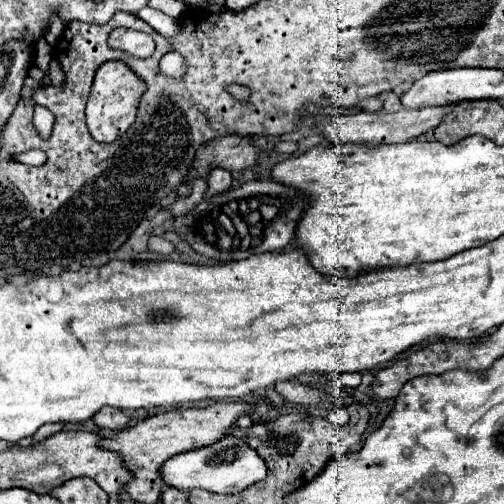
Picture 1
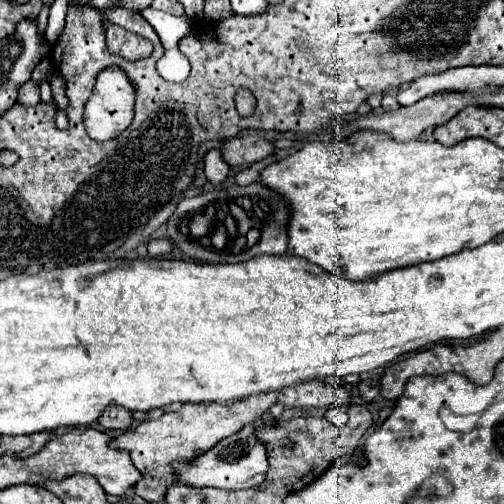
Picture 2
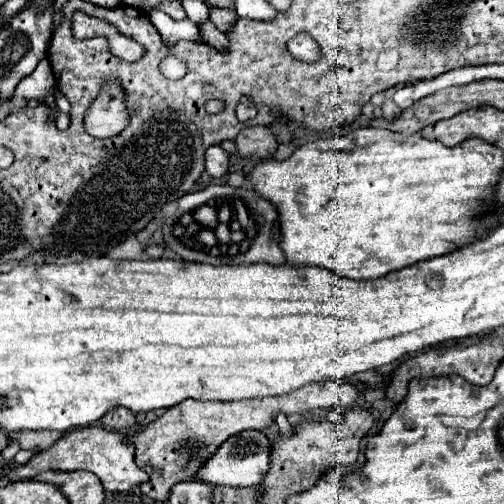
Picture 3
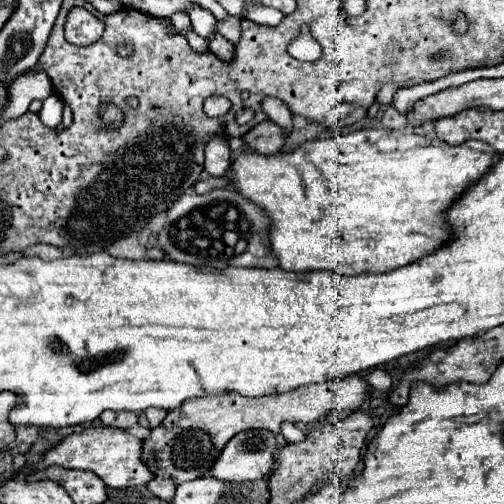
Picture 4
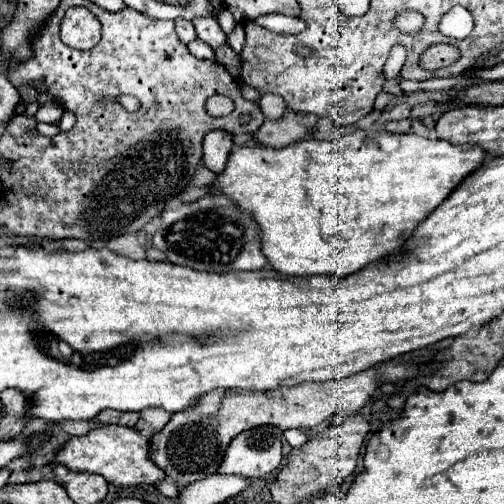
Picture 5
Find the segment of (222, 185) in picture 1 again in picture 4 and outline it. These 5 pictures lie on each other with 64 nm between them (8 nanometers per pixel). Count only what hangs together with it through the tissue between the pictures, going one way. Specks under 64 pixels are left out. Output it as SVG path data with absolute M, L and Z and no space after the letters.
M212 138L206 144L206 162L204 168L210 176L224 176L230 168L230 148L226 138Z

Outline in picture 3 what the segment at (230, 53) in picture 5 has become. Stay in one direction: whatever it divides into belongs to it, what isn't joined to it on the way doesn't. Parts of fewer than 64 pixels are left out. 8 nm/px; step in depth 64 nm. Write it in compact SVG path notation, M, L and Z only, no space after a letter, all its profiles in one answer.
M212 22L204 24L204 28L200 28L200 34L202 34L202 40L218 50L226 50L228 46L228 40L226 40L226 34L222 34Z

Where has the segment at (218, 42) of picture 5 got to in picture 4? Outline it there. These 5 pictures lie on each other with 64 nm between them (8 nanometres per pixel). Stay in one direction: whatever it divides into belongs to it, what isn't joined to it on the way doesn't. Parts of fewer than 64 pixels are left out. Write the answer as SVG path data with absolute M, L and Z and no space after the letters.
M192 4L192 8L188 8L188 16L192 22L192 28L202 36L202 38L210 38L210 34L216 30L216 18L212 16L210 10L204 10L198 4Z

